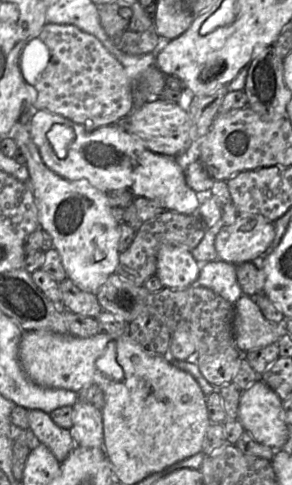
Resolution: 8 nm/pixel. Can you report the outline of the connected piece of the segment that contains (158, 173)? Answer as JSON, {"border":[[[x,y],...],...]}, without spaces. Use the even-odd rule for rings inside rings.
{"border":[[[38,109],[29,132],[46,166],[66,180],[85,180],[106,193],[128,190],[135,197],[159,201],[165,210],[197,213],[197,192],[186,183],[184,169],[176,158],[154,153],[123,127],[113,124],[88,131],[61,115]]]}

